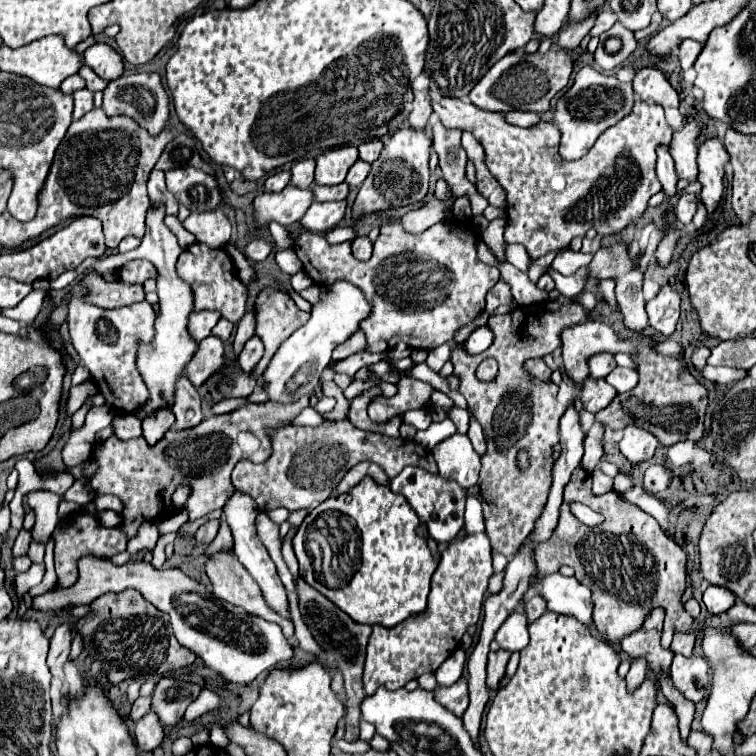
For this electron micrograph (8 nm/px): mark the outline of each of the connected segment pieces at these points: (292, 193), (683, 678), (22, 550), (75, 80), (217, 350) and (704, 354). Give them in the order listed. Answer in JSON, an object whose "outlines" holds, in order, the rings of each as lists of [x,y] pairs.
{"outlines":[[[[289,184],[285,190],[277,194],[263,192],[253,200],[253,218],[255,228],[261,232],[271,222],[279,222],[281,226],[289,226],[293,222],[299,222],[307,208],[313,202],[311,190],[299,190],[293,184]]],[[[673,656],[671,680],[675,688],[691,702],[701,702],[707,696],[709,688],[709,664],[699,656]]],[[[22,529],[14,543],[13,555],[15,557],[26,555],[29,549],[31,539],[32,539],[32,530],[27,531]]],[[[73,74],[61,82],[61,92],[65,92],[65,94],[73,94],[81,88],[85,88],[85,80],[79,74]]],[[[207,336],[203,342],[199,342],[197,352],[187,364],[187,378],[193,382],[193,386],[201,386],[213,372],[223,366],[223,362],[223,342],[217,336]]],[[[701,346],[701,348],[697,348],[695,352],[693,352],[693,366],[697,368],[697,370],[703,370],[705,366],[707,366],[707,358],[709,358],[709,348],[707,346]]]]}

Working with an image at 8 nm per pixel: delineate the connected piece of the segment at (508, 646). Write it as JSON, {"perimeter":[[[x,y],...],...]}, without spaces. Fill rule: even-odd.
{"perimeter":[[[517,608],[497,630],[495,640],[499,642],[501,650],[509,652],[521,652],[529,644],[529,634],[527,634],[527,620],[523,620],[521,608]]]}

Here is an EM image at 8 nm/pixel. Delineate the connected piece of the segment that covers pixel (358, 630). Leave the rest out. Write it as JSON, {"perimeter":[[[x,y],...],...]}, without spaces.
{"perimeter":[[[301,578],[297,580],[295,588],[297,588],[297,596],[299,596],[299,610],[303,614],[303,620],[305,620],[307,628],[309,628],[309,632],[313,634],[317,644],[333,658],[333,662],[337,664],[337,668],[341,670],[341,674],[345,678],[345,690],[347,690],[347,702],[345,702],[345,708],[347,708],[347,714],[345,714],[345,720],[347,720],[345,740],[347,742],[355,742],[355,740],[359,740],[359,722],[361,722],[359,700],[365,694],[363,682],[361,682],[361,674],[363,674],[365,646],[367,646],[369,634],[371,634],[371,626],[357,624],[355,620],[351,620],[351,616],[347,616],[341,610],[339,610],[339,616],[337,616],[337,606],[329,598],[325,598],[321,592],[317,592],[313,586],[305,584]]]}

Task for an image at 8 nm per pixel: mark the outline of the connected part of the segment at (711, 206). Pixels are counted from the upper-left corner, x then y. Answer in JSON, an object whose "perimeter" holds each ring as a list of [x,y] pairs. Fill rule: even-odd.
{"perimeter":[[[707,138],[699,146],[697,166],[699,166],[699,182],[703,186],[701,200],[707,206],[709,214],[715,210],[717,202],[723,194],[723,168],[729,162],[729,154],[719,138]]]}

